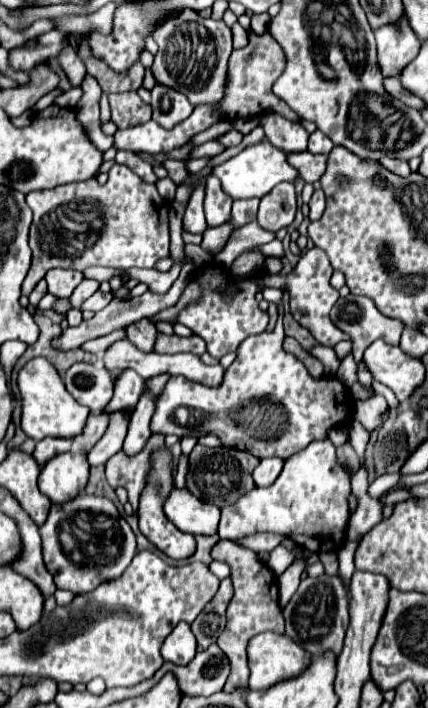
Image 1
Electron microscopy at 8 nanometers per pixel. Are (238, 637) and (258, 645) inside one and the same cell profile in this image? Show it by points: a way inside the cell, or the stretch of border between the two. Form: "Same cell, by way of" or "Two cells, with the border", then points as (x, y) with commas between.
Two cells, with the border (247, 688), (250, 674), (247, 662), (247, 646), (249, 640), (253, 636), (256, 636), (261, 632), (273, 631), (278, 632), (279, 634), (285, 633)

